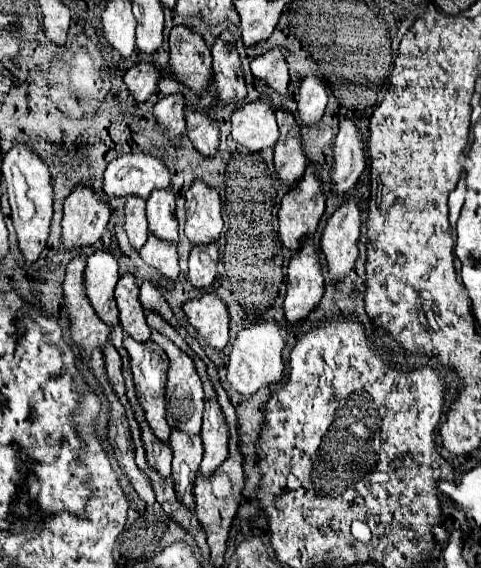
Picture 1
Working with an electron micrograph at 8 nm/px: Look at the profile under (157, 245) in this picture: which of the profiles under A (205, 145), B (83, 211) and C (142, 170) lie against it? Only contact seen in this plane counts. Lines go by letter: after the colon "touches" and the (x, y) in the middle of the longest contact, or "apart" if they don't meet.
A: apart
B: apart
C: apart

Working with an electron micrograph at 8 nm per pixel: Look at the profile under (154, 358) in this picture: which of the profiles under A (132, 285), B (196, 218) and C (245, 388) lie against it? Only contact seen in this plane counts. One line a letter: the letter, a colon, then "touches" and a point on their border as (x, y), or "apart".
A: touches (136, 339)
B: apart
C: apart

